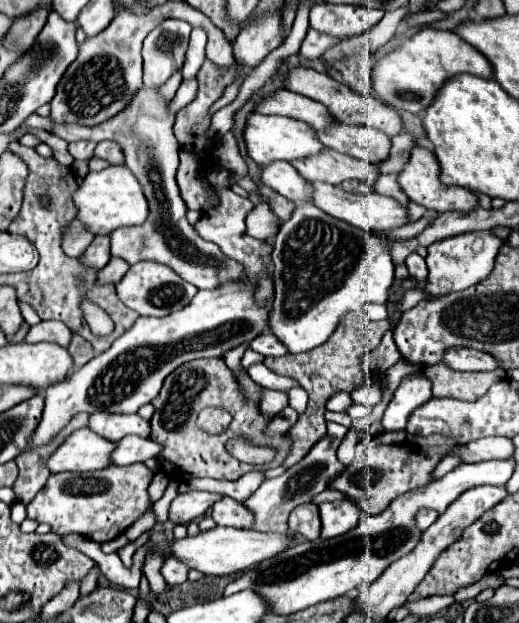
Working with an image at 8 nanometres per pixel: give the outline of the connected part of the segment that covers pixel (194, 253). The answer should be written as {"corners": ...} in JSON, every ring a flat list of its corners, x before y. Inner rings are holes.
{"corners":[[139,90,135,96,135,102,123,110,123,114,117,114,117,118,111,118,99,126,87,128,83,124,55,124,49,116,37,116,31,114,27,118,25,126,43,128,57,136,63,136,63,140,115,140,121,144,125,152,125,164,133,172,133,176,139,180,145,198,149,202,149,216,143,224,131,226,131,228,119,228,111,232,111,256,125,260,127,264,135,264,141,260,153,260,161,262,169,268,173,268,175,274,179,274,189,284,197,286,199,290,215,290,227,282,243,282,249,280,245,274,245,268,235,262,233,258,227,258,219,246,203,240,195,228,187,222,187,206,179,194,179,186,175,182,177,166,179,166,179,142,173,136,173,122,175,118,167,114,167,104,157,90]]}

